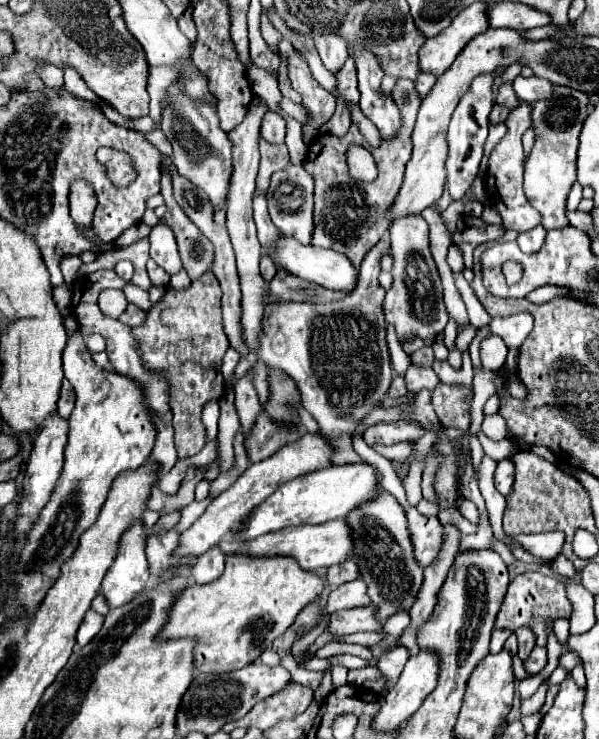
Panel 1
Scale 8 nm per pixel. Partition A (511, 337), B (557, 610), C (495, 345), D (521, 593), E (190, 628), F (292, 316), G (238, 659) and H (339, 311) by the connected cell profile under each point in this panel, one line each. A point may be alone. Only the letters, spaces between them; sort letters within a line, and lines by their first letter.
A
B D
C
E G
F H

